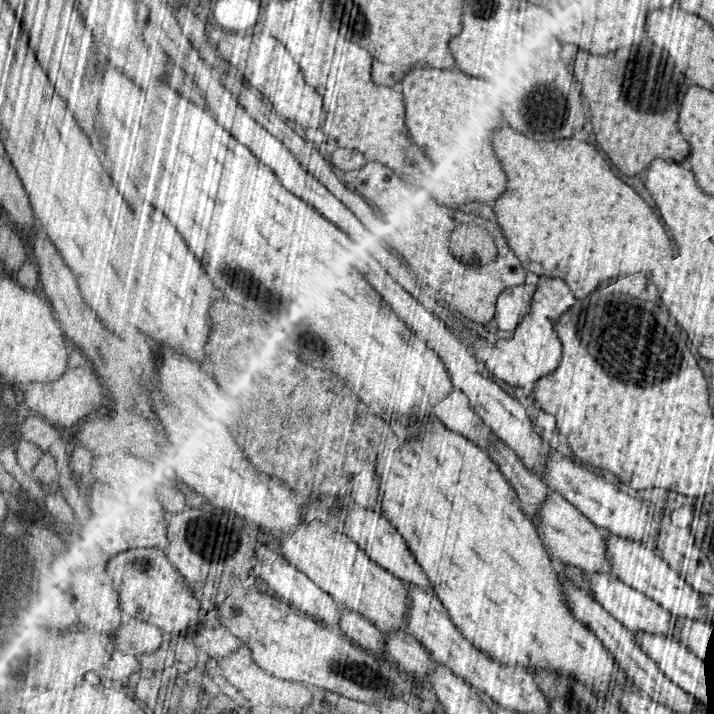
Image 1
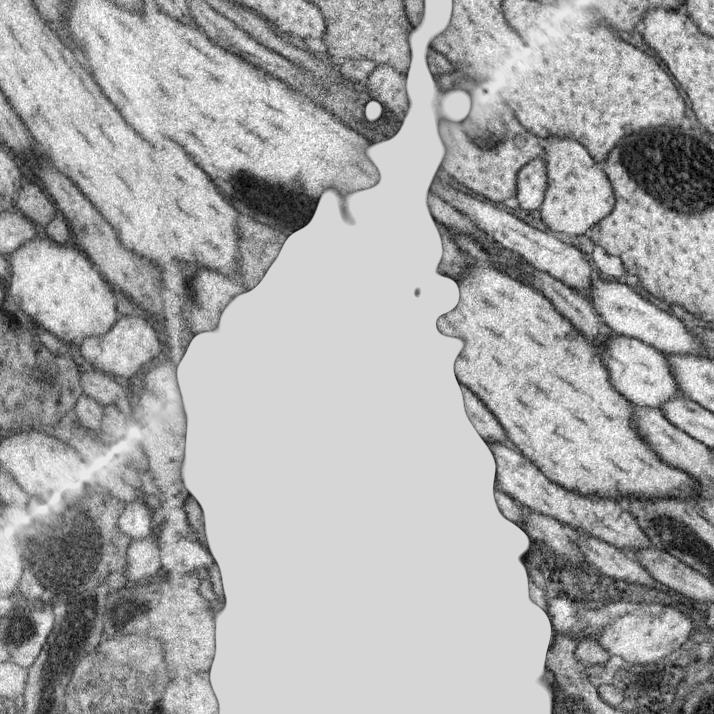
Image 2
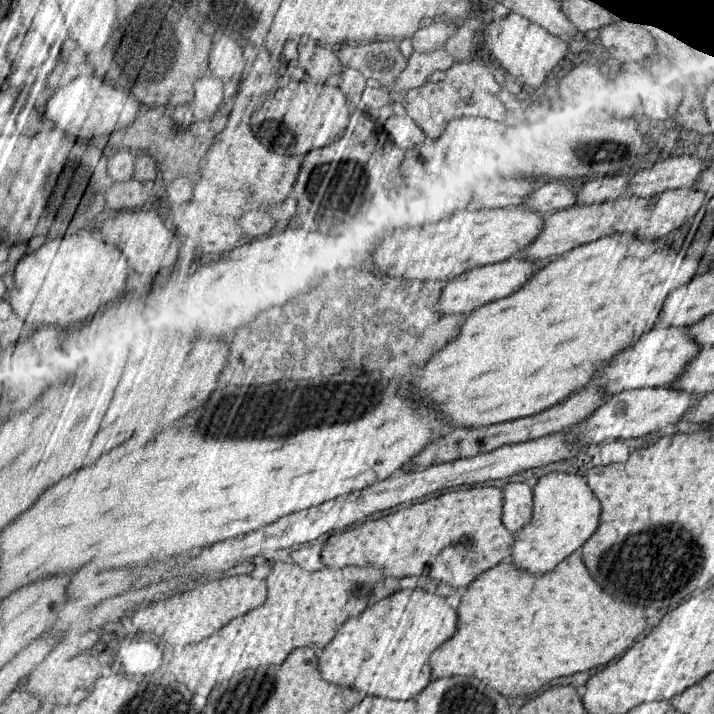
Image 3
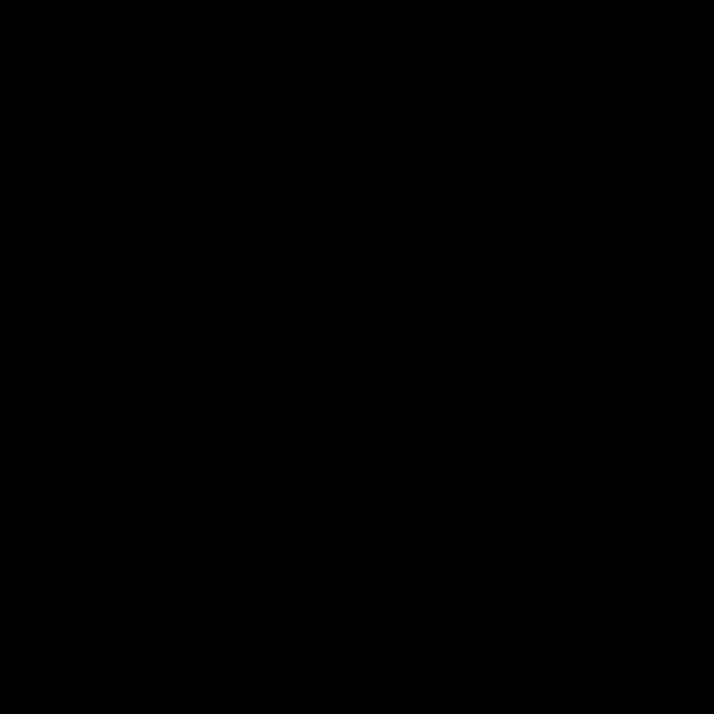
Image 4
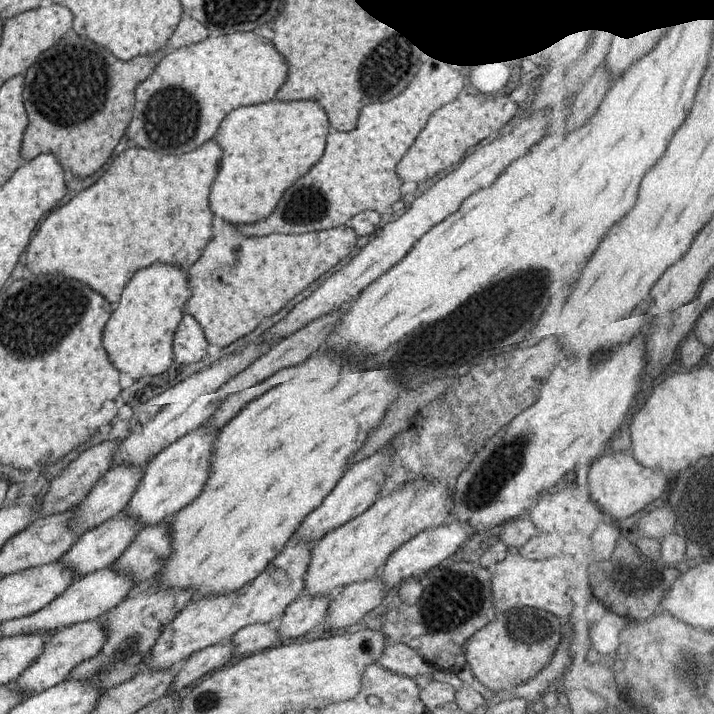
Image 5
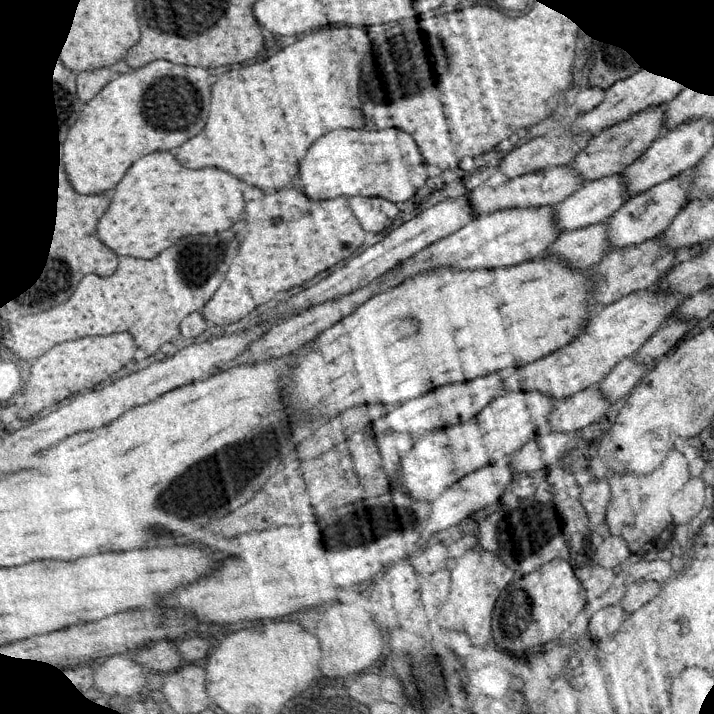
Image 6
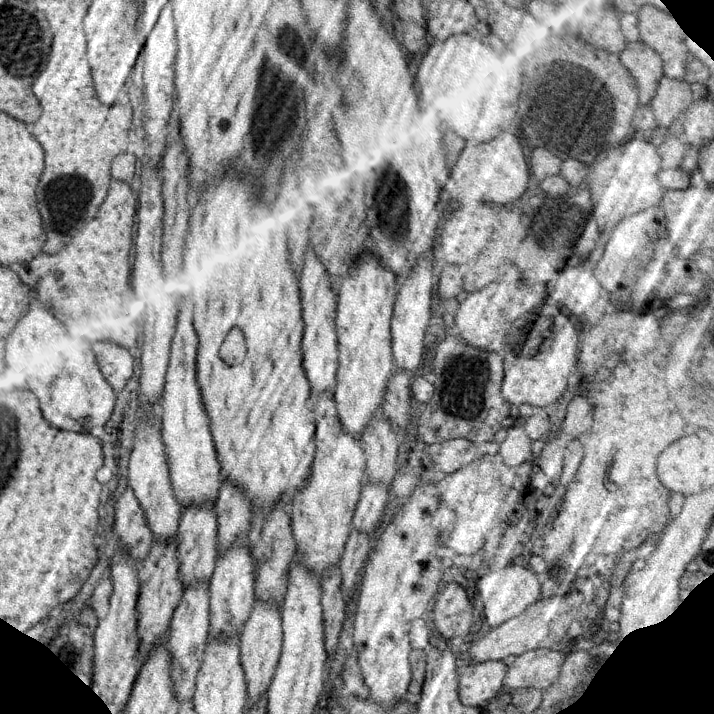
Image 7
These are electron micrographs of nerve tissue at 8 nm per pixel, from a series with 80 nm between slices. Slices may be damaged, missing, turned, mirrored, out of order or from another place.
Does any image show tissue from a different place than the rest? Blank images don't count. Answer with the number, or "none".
none

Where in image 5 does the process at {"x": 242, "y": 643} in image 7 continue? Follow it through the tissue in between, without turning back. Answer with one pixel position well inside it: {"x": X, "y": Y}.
{"x": 66, "y": 648}

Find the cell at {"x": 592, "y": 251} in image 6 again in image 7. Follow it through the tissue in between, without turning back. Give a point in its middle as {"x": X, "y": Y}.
{"x": 234, "y": 516}

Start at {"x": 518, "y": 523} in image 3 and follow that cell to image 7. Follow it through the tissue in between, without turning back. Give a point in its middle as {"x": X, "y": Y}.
{"x": 117, "y": 364}

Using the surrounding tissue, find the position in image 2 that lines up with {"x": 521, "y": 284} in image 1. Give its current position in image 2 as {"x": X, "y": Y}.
{"x": 542, "y": 160}

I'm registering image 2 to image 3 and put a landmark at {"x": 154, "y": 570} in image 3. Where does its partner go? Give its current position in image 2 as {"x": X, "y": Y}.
{"x": 207, "y": 18}

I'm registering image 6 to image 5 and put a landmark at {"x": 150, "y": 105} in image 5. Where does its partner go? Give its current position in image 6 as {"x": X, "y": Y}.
{"x": 175, "y": 78}

